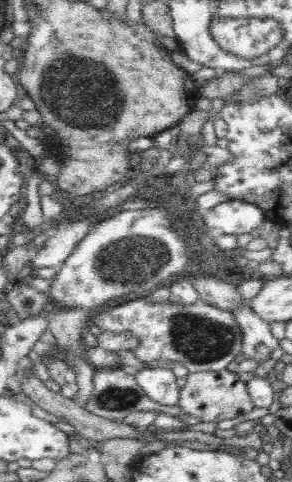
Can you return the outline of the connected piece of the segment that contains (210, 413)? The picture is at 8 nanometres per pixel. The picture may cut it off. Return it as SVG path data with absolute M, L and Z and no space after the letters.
M227 368L217 372L189 372L186 384L181 388L177 405L185 413L203 422L216 423L237 418L241 414L249 414L254 408L246 383L239 379L237 372L229 371Z

